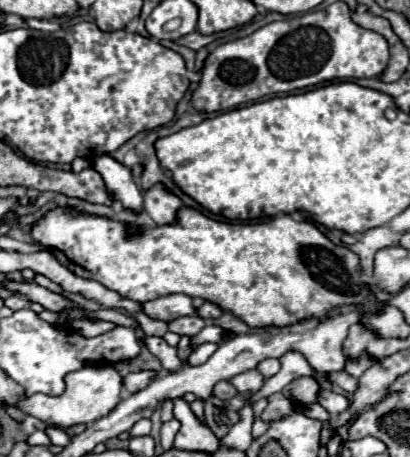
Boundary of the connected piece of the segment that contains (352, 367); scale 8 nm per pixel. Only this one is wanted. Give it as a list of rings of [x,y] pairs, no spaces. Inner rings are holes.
[[[361,354],[361,358],[347,358],[345,372],[351,374],[351,376],[355,376],[355,378],[359,378],[371,364],[375,364],[373,358],[371,358],[371,354]]]

